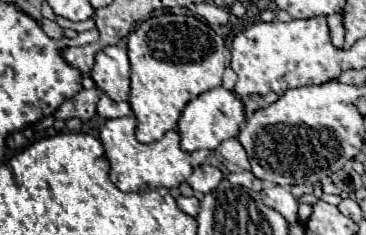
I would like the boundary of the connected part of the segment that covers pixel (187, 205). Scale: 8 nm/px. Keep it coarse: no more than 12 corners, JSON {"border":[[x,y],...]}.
{"border":[[178,197],[178,207],[196,217],[200,201],[196,197]]}

